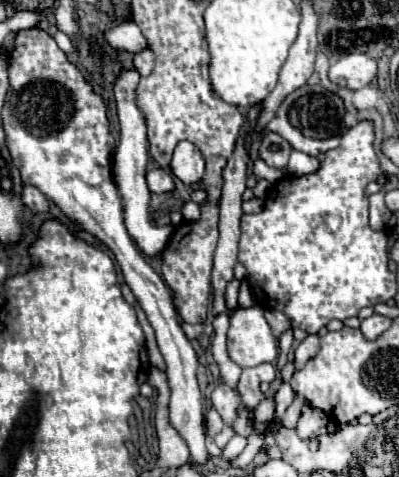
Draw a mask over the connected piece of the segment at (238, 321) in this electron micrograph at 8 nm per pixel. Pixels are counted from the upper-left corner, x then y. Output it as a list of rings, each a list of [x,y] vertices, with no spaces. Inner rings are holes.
[[[259,306],[253,308],[237,308],[231,316],[231,326],[227,334],[227,354],[229,358],[239,364],[241,368],[251,368],[259,366],[263,362],[273,362],[277,360],[277,338],[271,334],[271,328],[263,316],[263,310]]]

